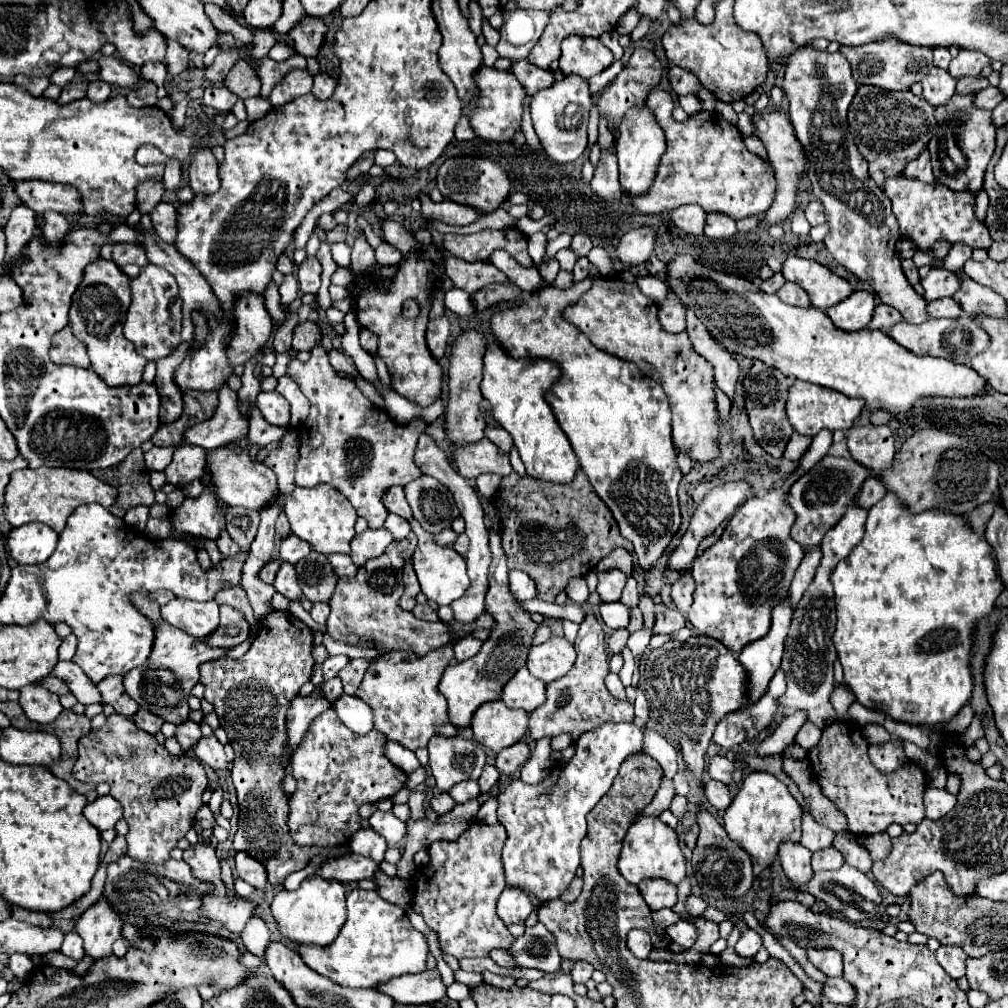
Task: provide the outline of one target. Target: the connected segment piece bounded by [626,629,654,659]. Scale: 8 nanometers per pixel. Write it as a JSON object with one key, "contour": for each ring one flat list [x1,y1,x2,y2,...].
{"contour":[[640,629,640,631,636,631,636,633,630,635,630,639,628,639,626,645,632,649,632,655,634,655,636,659,640,659,640,657,646,653,646,647,648,647,652,635,654,635,652,629]]}

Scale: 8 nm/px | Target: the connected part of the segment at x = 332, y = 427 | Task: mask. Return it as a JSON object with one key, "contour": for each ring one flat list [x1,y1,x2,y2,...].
{"contour":[[320,343,312,349,310,361,292,359,286,375,300,385,310,401,310,415,304,421,304,429,300,429,300,459,296,463,298,487,328,483,354,505,358,515,366,517,368,527,382,527,388,515,382,503,384,491,392,485,406,485,418,479,414,451,426,423,414,419,410,425,398,425,386,411,376,405,372,407,354,381,334,371]]}

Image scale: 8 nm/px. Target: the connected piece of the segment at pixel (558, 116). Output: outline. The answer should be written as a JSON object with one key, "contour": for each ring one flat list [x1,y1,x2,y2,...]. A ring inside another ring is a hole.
{"contour":[[580,75,562,77,560,81,554,81,552,87,542,89,538,91,538,95,532,97,530,103,532,123,550,159,554,159,560,165,566,165,582,157,586,149,586,127,588,127,590,109,592,109,592,93,588,89,588,81,582,79]]}

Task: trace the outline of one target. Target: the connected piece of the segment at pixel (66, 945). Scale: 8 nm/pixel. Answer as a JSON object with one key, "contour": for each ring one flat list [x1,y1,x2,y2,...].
{"contour":[[70,931,70,933,66,933,66,939,64,939,64,943,62,943,62,949,60,949,66,957,70,957,70,959,82,959,82,955,84,955,84,947,82,947,82,937,78,935,78,933,74,933,74,931]]}

